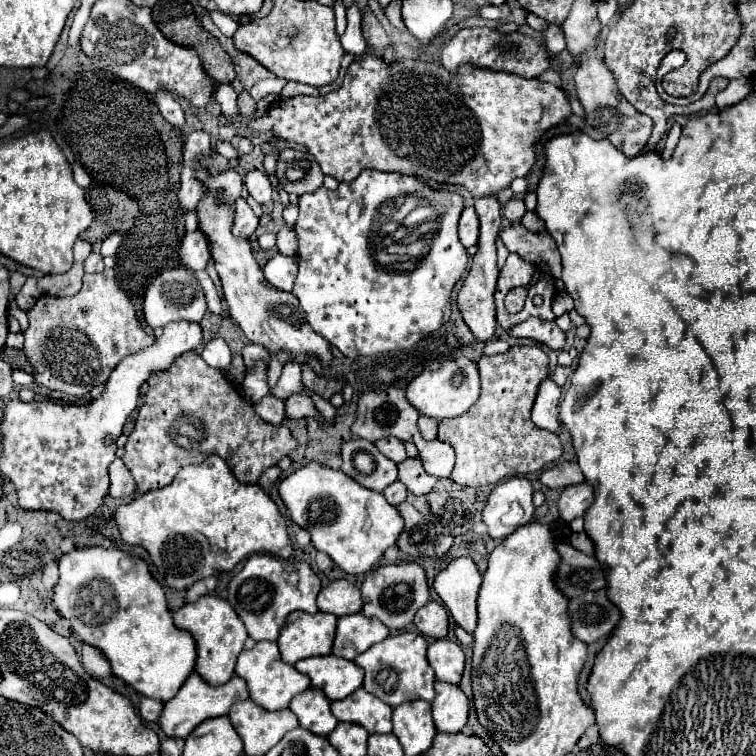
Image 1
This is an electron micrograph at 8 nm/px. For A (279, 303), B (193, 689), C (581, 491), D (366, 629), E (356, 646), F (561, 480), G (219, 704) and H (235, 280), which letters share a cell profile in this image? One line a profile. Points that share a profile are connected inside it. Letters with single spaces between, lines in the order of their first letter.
A H
B G
C
D E
F

